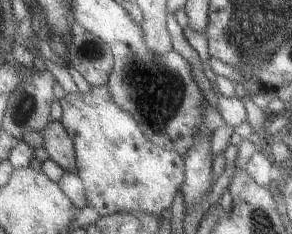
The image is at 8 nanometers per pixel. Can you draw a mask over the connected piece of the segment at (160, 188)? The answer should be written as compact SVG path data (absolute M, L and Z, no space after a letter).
M92 87L91 93L66 94L59 100L64 129L73 139L78 160L77 174L83 182L86 198L99 216L116 212L141 211L152 215L167 215L173 197L183 182L184 162L173 149L157 146L143 136L135 119L116 105L109 87Z

